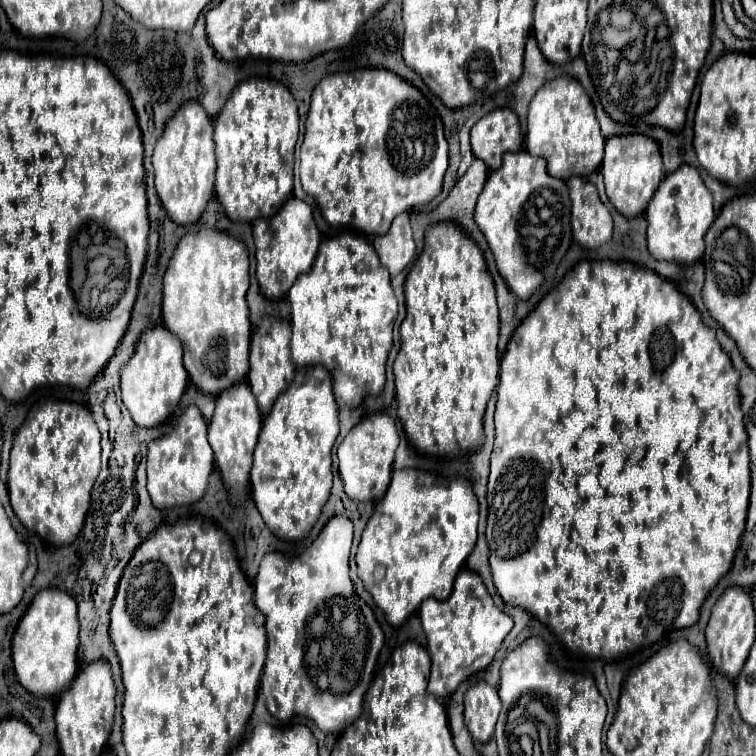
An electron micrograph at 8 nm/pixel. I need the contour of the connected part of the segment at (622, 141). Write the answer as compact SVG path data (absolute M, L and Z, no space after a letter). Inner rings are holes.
M636 134L608 138L604 160L602 160L602 176L604 176L604 184L606 184L606 194L622 216L636 218L636 216L644 214L650 198L654 196L658 184L664 178L658 144L652 138L636 136Z

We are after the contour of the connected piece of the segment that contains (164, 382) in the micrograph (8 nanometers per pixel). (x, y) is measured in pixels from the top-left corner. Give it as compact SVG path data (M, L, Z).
M164 326L148 328L136 346L134 356L122 370L122 400L138 426L152 428L162 424L178 406L188 386L188 374L182 366L182 344Z

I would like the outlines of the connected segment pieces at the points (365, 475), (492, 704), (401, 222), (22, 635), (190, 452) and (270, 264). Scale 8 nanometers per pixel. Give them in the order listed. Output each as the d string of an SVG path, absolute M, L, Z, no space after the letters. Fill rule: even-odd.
M388 414L366 416L360 424L356 424L348 432L348 436L338 446L338 468L340 468L340 476L344 480L346 494L352 500L378 502L384 498L390 476L392 476L392 462L394 462L396 448L398 448L396 420Z
M486 682L474 684L464 696L464 720L474 740L488 742L494 736L494 726L502 702L494 686Z
M408 212L400 214L390 230L384 236L376 236L372 238L372 244L378 252L380 264L392 274L400 274L414 258L416 252L416 244L412 238L412 228L410 228L410 220L408 220Z
M58 588L36 594L12 638L12 660L18 682L34 696L56 696L68 690L78 674L78 606L74 598ZM16 644L16 648L14 648Z
M188 406L174 432L154 440L148 446L148 492L154 508L168 510L198 502L206 492L212 468L214 456L206 440L206 422L196 406Z
M290 198L288 202L284 202L278 214L254 222L254 244L256 278L260 284L260 292L272 300L286 296L292 282L312 268L312 262L320 246L320 232L312 218L312 208L304 200Z

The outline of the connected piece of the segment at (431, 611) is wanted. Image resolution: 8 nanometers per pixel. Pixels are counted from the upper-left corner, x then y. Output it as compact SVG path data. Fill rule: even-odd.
M462 568L456 576L450 598L444 602L426 598L422 602L420 618L428 638L428 652L432 656L432 674L426 688L432 696L450 696L456 692L458 682L462 682L468 674L488 668L514 624L512 618L492 602L482 578L468 568Z

